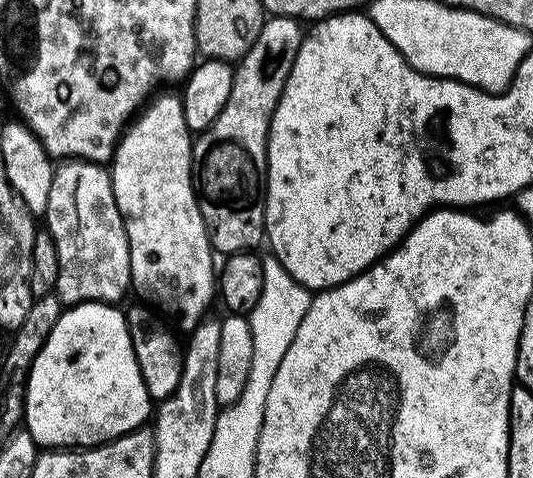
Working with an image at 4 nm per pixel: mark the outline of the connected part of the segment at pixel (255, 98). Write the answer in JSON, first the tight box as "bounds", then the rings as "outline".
{"bounds":[191,16,304,253],"outline":[[[271,16],[264,19],[261,34],[257,34],[253,46],[249,46],[249,50],[243,55],[243,59],[234,65],[235,77],[233,78],[233,90],[229,90],[229,102],[225,102],[221,114],[217,114],[217,118],[207,127],[207,131],[198,133],[197,139],[194,141],[191,149],[191,177],[195,183],[195,197],[207,227],[207,237],[211,240],[211,247],[216,253],[250,253],[252,250],[255,250],[259,243],[261,245],[264,243],[265,217],[267,215],[267,198],[265,195],[267,191],[267,135],[271,132],[271,116],[275,113],[275,103],[279,100],[280,91],[287,80],[287,74],[293,70],[293,62],[297,58],[300,46],[303,44],[304,35],[304,25],[293,18],[288,16]]]}

